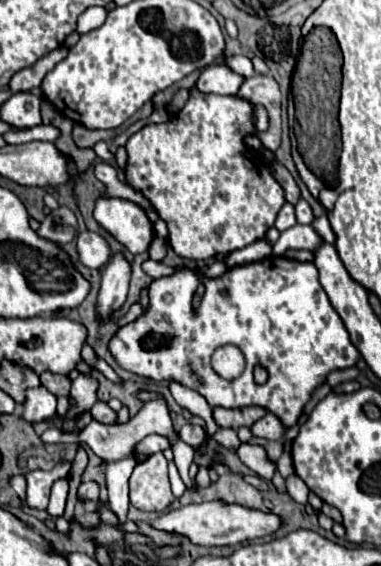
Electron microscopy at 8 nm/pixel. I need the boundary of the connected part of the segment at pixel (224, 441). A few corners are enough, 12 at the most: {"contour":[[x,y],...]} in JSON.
{"contour":[[217,429],[213,441],[229,451],[241,443],[235,429]]}

